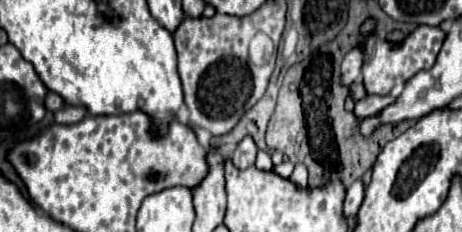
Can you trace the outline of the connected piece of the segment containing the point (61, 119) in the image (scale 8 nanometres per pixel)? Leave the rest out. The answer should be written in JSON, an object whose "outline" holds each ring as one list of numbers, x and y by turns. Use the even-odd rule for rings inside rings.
{"outline":[[68,106,68,108,62,108,62,110,56,112,56,122,58,122,58,124,76,124,76,122,80,122,86,114,88,114,86,108]]}

